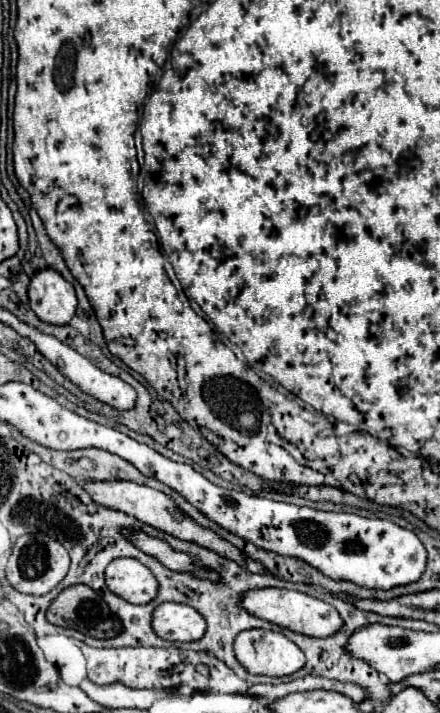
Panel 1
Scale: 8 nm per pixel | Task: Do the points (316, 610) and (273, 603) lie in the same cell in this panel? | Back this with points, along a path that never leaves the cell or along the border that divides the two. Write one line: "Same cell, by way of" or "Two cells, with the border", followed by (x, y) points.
Same cell, by way of (294, 608)

